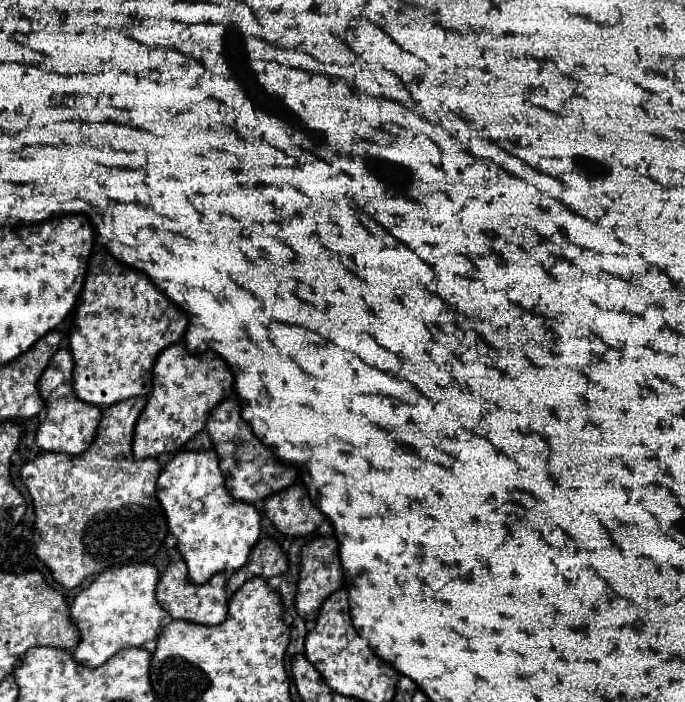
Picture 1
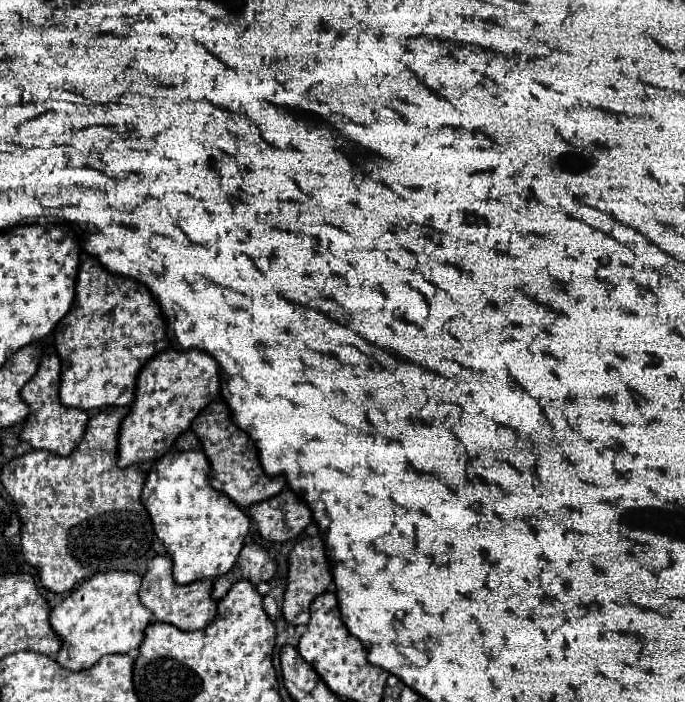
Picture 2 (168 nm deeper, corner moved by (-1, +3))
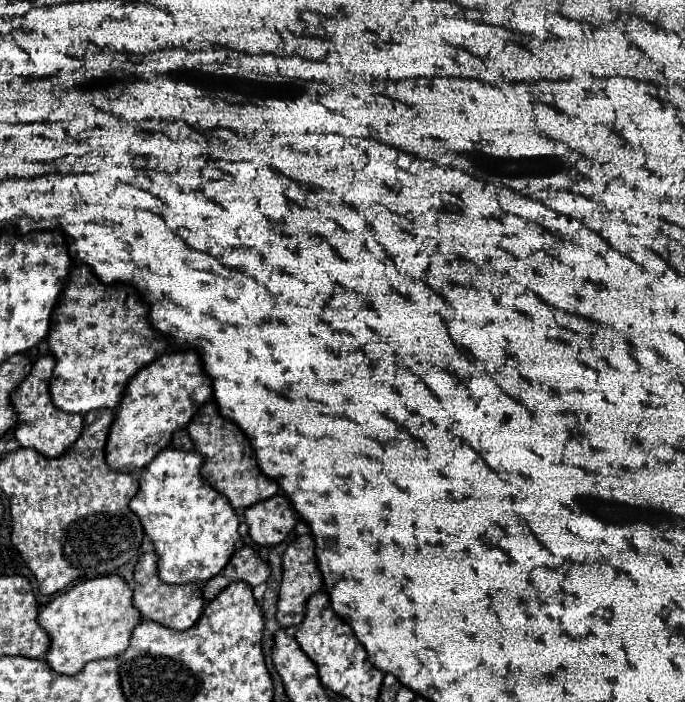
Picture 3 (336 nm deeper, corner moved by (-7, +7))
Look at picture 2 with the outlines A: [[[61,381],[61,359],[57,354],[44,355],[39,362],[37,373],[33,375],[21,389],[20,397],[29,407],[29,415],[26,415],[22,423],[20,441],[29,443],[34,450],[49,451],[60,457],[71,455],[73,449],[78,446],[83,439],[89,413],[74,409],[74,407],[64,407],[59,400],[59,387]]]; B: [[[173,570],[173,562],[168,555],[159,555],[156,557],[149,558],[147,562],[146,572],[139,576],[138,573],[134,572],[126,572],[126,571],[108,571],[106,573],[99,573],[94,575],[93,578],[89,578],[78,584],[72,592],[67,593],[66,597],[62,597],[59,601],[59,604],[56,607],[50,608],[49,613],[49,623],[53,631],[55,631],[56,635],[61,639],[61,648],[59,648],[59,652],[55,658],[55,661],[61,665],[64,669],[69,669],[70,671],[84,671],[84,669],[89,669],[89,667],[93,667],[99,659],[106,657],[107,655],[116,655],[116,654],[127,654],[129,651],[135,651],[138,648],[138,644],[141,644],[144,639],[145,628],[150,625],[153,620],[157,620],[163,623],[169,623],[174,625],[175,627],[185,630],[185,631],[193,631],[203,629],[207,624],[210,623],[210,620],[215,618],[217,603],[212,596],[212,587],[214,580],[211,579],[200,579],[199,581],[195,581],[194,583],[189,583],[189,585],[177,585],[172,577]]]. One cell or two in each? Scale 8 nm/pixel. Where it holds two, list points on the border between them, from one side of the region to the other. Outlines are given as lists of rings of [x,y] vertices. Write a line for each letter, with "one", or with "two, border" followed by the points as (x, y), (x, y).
A: one
B: two, border (142, 576), (138, 588), (138, 600), (150, 612), (153, 619)

